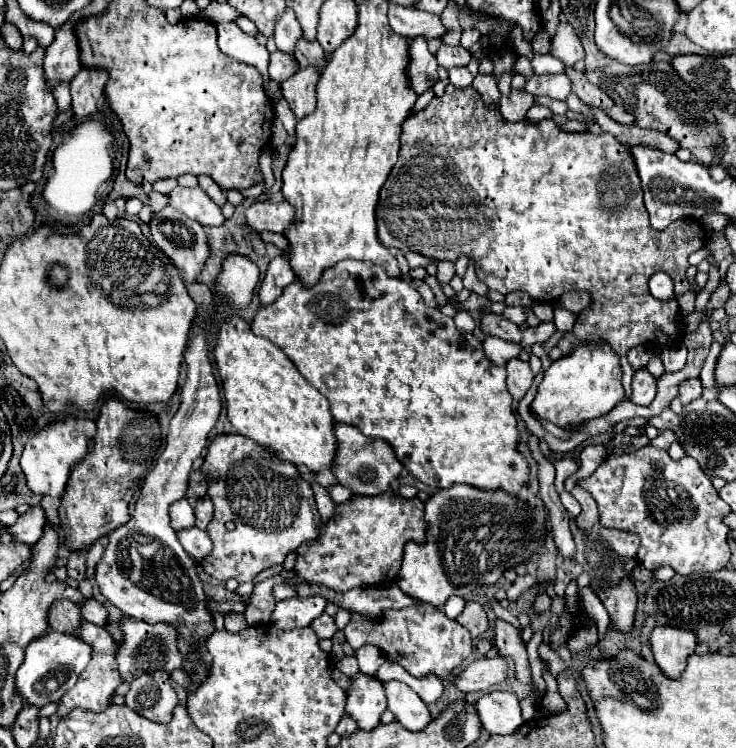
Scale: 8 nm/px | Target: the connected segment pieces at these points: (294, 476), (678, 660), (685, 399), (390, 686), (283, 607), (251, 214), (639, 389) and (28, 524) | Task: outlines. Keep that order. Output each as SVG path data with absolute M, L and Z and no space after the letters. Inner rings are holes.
M219 434L211 440L209 452L201 470L209 476L207 496L215 504L215 516L209 522L209 536L213 540L213 552L205 562L201 562L203 570L213 578L225 582L235 578L237 582L249 582L259 572L283 564L285 556L291 550L297 550L303 544L309 544L317 538L317 508L309 482L299 476L299 470L289 462L281 462L269 450L261 450L261 446L239 434Z
M657 626L651 634L651 650L655 654L655 664L663 670L667 678L679 678L687 666L687 658L695 652L697 636L691 630L681 630L673 626Z
M691 378L691 380L685 380L681 386L679 386L679 400L681 404L689 404L693 400L697 400L703 392L703 386L701 386L701 380L699 378Z
M385 682L385 692L387 692L387 708L395 714L397 722L407 728L409 732L421 732L425 730L425 726L429 726L431 712L425 706L425 702L421 702L421 698L417 698L417 694L413 694L413 690L409 690L409 686L403 686L401 682Z
M321 596L315 598L289 598L289 600L279 600L273 616L271 616L271 624L281 628L281 630L293 630L293 628L305 628L309 626L309 622L317 616L323 614L327 602Z
M255 200L247 212L245 212L247 224L257 230L257 232L285 232L293 218L295 218L295 210L289 202L279 200L279 202L271 202L271 200Z
M637 370L633 374L633 382L631 382L631 402L647 406L649 402L653 402L655 394L657 394L657 380L645 370Z
M33 506L25 514L21 514L13 526L9 526L9 532L15 540L33 546L41 538L45 524L47 524L45 510L41 506Z

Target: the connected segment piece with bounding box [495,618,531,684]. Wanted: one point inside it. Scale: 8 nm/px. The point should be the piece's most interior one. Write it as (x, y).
(507, 638)

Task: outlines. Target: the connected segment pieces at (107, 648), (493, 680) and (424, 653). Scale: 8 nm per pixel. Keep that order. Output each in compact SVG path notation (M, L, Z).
M83 622L83 626L77 630L77 636L89 644L93 644L93 658L89 662L89 666L83 670L81 678L77 680L77 686L73 690L69 690L61 700L59 700L59 710L57 716L65 716L69 714L69 710L81 708L81 710L91 710L91 712L101 712L109 708L109 700L115 694L115 688L123 682L119 670L117 670L117 660L115 660L115 652L117 652L117 642L111 638L111 634L91 622Z
M501 656L495 658L483 658L473 662L463 674L455 678L455 686L461 692L477 692L477 690L489 690L493 686L499 686L507 680L507 660Z
M425 604L387 610L377 622L357 618L357 614L351 612L351 620L343 632L347 644L353 650L359 650L365 644L373 644L385 654L389 662L401 664L415 678L435 674L439 680L445 680L473 652L473 640L469 632L457 620L449 620L439 608Z

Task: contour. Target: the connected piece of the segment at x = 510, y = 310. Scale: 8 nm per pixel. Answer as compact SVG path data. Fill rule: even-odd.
M507 306L503 316L507 316L515 324L523 324L527 320L527 310L523 306Z

